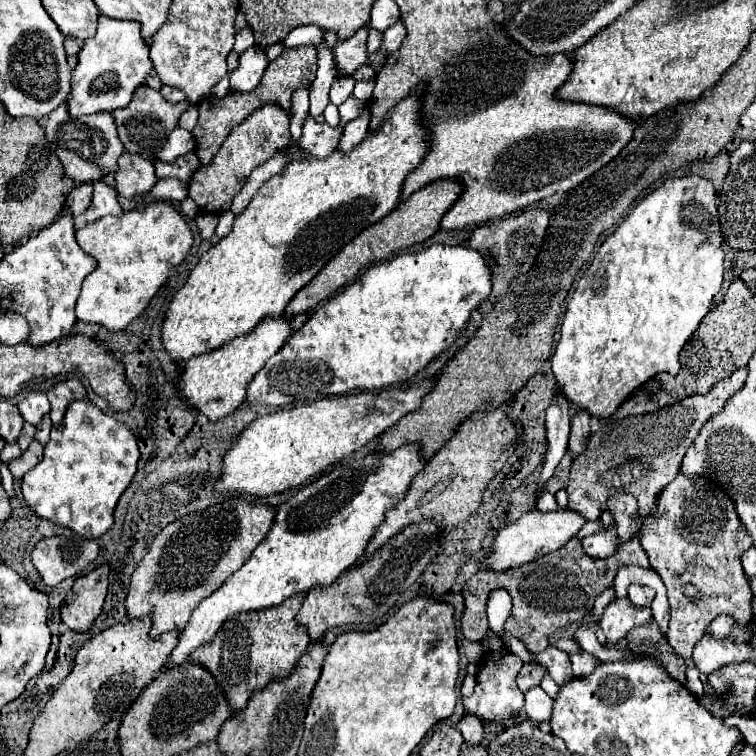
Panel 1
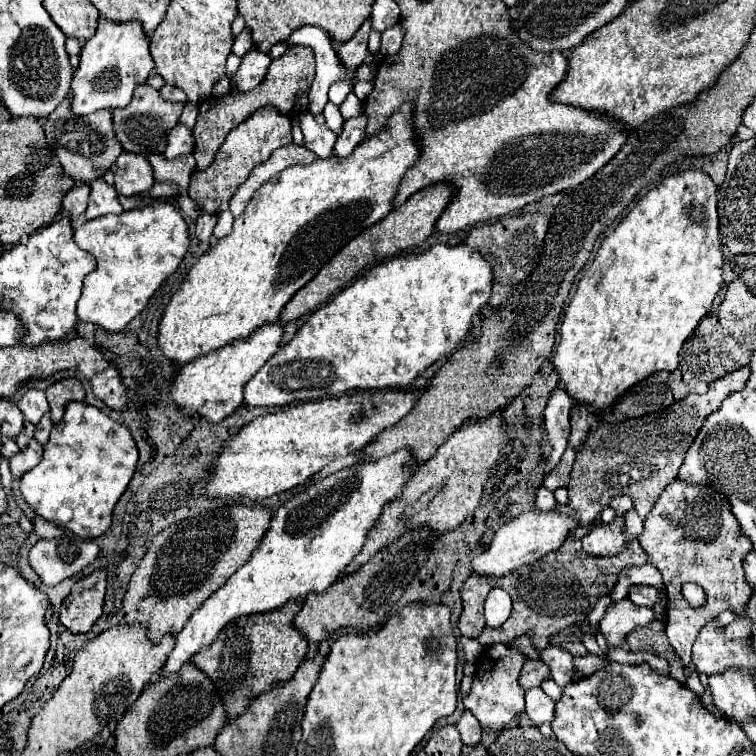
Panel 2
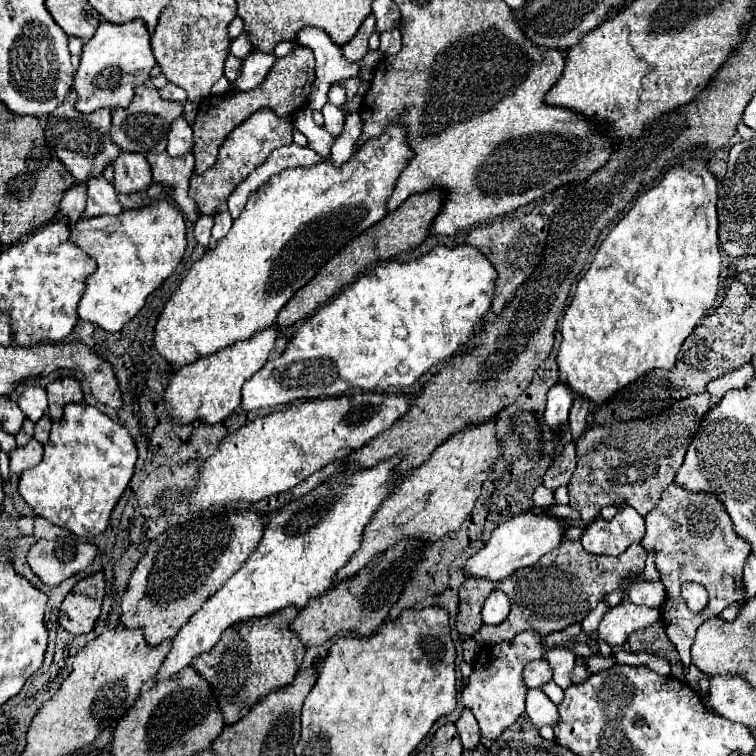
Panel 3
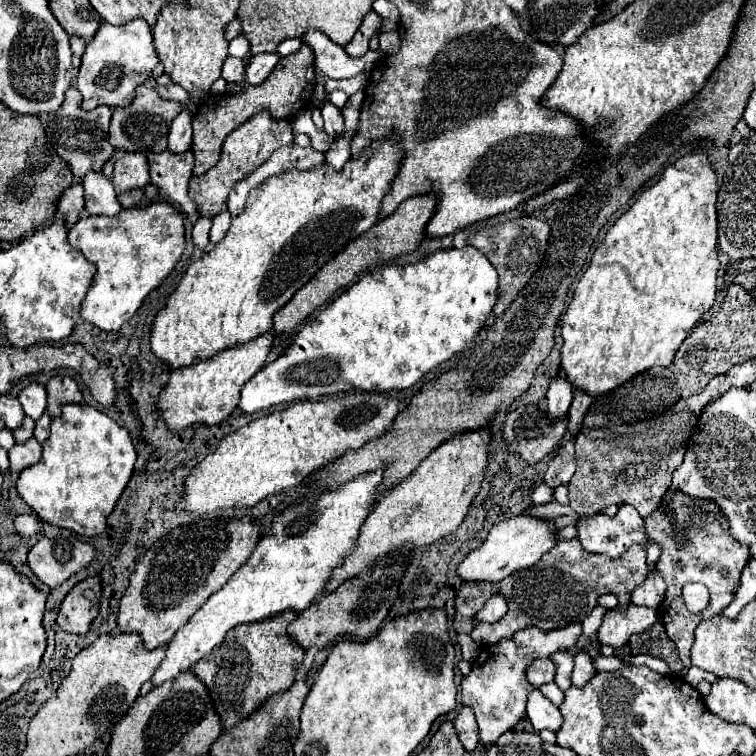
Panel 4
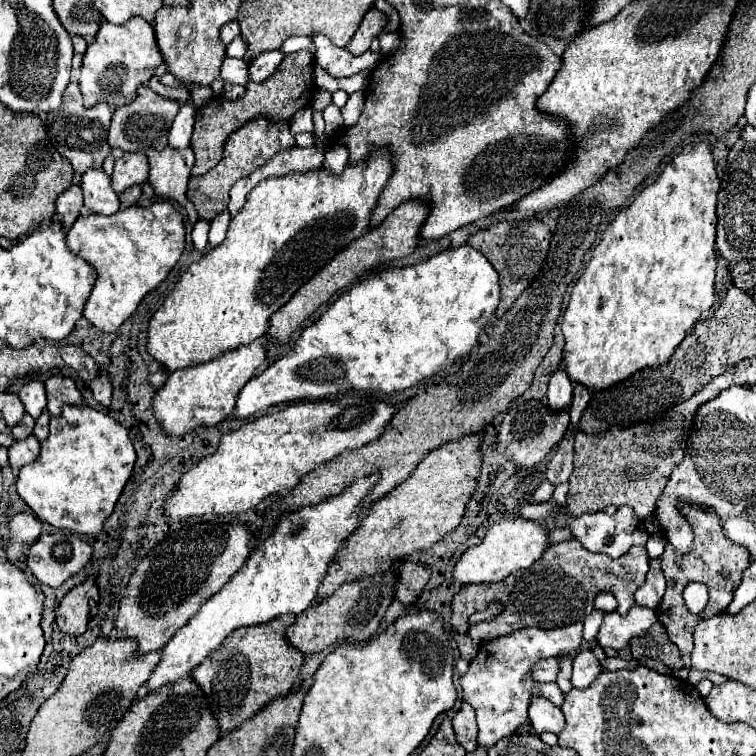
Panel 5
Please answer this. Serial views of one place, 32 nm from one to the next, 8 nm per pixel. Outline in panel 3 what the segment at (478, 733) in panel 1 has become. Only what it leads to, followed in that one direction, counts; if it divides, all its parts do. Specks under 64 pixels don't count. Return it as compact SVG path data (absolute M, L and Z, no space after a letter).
M464 708L460 718L456 720L456 730L460 734L460 740L464 744L464 748L472 750L478 746L480 742L480 728L476 728L476 718L472 716L472 710Z

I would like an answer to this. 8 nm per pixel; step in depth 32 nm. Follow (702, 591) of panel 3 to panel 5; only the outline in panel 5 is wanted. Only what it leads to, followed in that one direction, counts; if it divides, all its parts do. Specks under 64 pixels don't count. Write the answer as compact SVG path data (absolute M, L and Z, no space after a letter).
M692 582L684 589L683 598L688 609L694 614L699 614L708 602L708 586Z

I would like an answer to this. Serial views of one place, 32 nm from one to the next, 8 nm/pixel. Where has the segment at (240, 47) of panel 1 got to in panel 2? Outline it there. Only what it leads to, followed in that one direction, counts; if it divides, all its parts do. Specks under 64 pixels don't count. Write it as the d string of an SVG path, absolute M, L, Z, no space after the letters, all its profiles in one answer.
M244 28L238 36L236 36L236 40L234 40L234 46L232 46L232 50L250 50L252 48L252 40L250 40L250 32Z

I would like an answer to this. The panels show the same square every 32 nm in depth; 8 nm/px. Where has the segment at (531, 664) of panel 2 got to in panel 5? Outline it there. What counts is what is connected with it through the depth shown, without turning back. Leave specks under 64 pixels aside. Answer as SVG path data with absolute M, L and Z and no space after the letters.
M548 658L548 660L540 660L534 664L532 668L532 676L538 682L556 682L560 672L560 660L558 658Z

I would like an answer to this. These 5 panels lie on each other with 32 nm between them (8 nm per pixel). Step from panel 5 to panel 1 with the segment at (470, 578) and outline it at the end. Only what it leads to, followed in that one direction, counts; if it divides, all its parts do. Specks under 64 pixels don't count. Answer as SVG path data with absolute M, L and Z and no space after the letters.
M532 510L522 514L516 522L508 524L502 528L496 538L490 554L486 554L480 560L480 570L490 570L490 572L506 572L512 568L520 568L522 564L528 564L532 560L538 560L546 556L548 552L554 552L562 548L564 542L568 542L576 532L584 526L584 518L578 516L572 510L556 510L556 512L540 512Z

